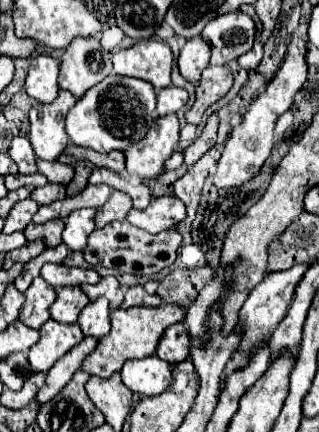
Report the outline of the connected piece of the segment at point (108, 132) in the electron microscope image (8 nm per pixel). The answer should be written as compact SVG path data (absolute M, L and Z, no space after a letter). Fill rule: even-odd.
M107 75L101 83L85 91L83 99L77 99L75 107L65 117L65 131L69 139L79 147L89 147L99 153L109 153L113 149L129 147L131 143L137 143L143 139L155 121L155 89L151 83L143 79L133 77L119 77L119 75ZM121 91L127 93L125 103L129 107L121 109ZM133 103L139 103L133 107Z

